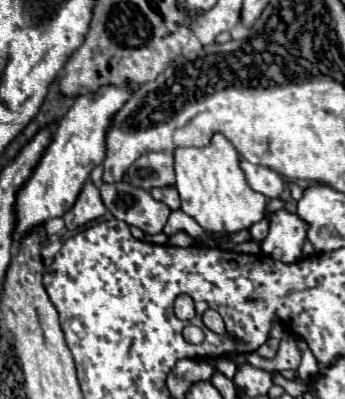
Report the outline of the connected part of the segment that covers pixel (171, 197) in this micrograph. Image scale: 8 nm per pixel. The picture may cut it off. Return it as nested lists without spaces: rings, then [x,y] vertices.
[[[153,188],[151,196],[163,204],[167,204],[171,210],[179,210],[179,194],[175,188]]]

